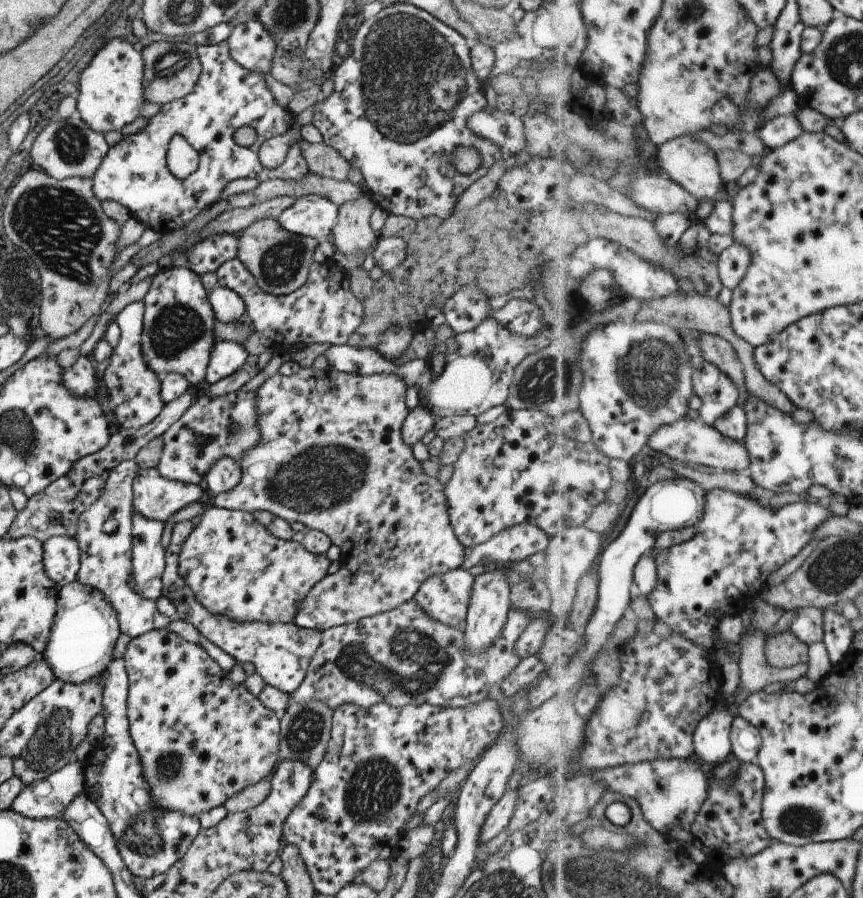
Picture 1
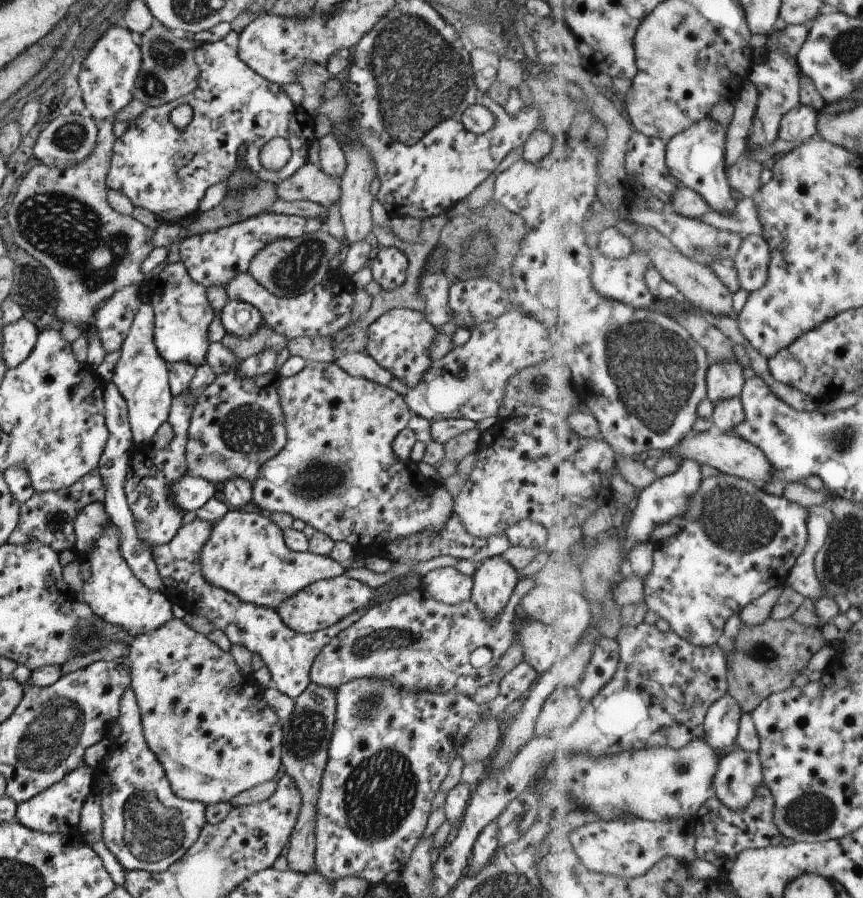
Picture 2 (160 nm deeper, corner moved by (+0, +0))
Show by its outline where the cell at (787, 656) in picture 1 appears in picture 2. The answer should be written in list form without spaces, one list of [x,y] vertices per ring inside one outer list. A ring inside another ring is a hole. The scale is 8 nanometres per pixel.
[[[771,616],[755,628],[743,625],[741,632],[734,638],[734,653],[728,660],[728,692],[739,702],[744,713],[752,713],[767,697],[791,688],[795,678],[807,672],[814,654],[826,644],[821,628],[804,625],[795,617],[781,620]]]

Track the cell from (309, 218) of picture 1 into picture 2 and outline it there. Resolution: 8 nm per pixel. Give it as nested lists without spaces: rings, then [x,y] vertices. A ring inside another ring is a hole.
[[[271,212],[259,213],[244,221],[191,235],[179,245],[180,263],[189,278],[204,286],[225,286],[234,276],[248,272],[249,261],[263,246],[277,239],[292,239],[315,232],[320,227],[319,219],[306,219],[295,215],[282,215]]]

